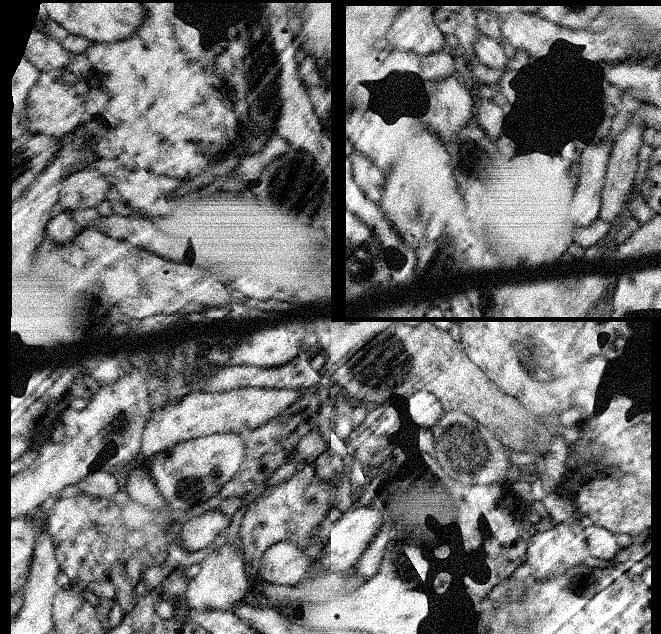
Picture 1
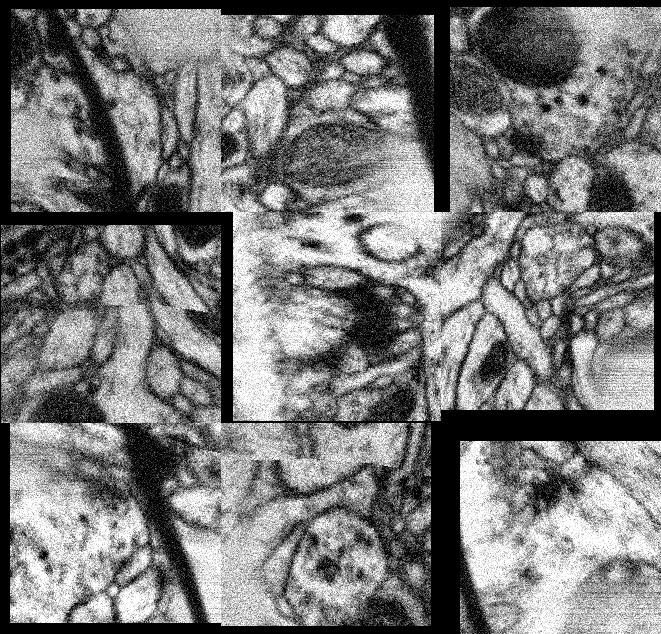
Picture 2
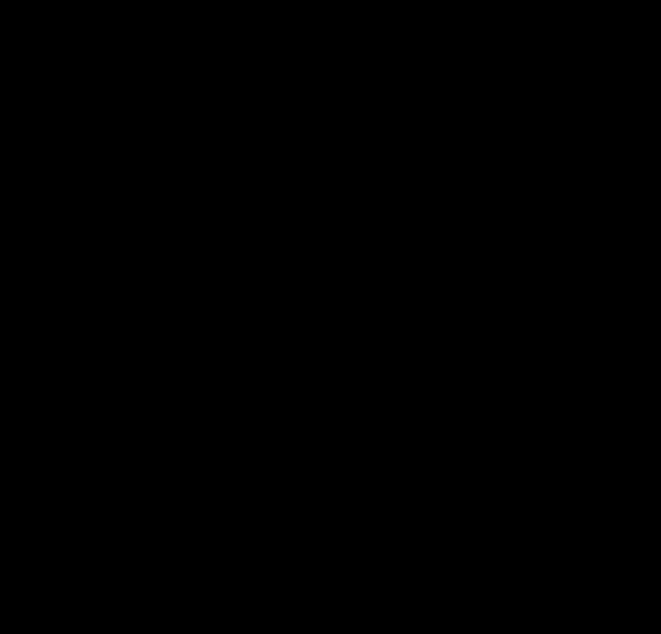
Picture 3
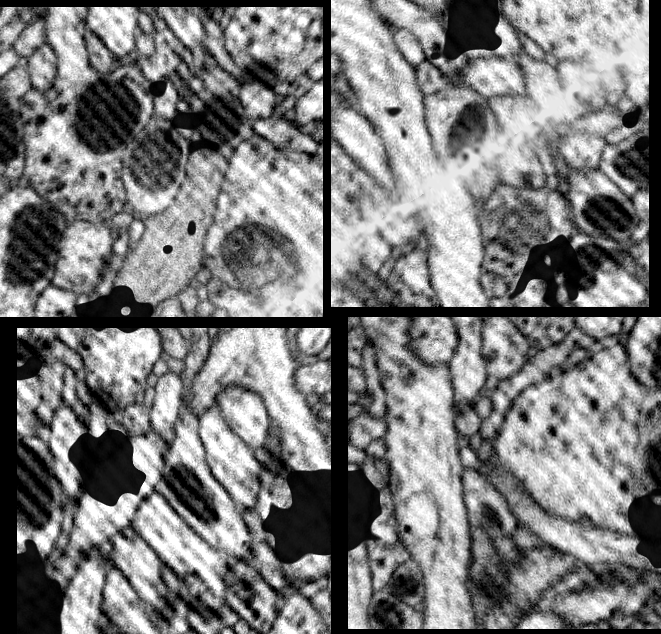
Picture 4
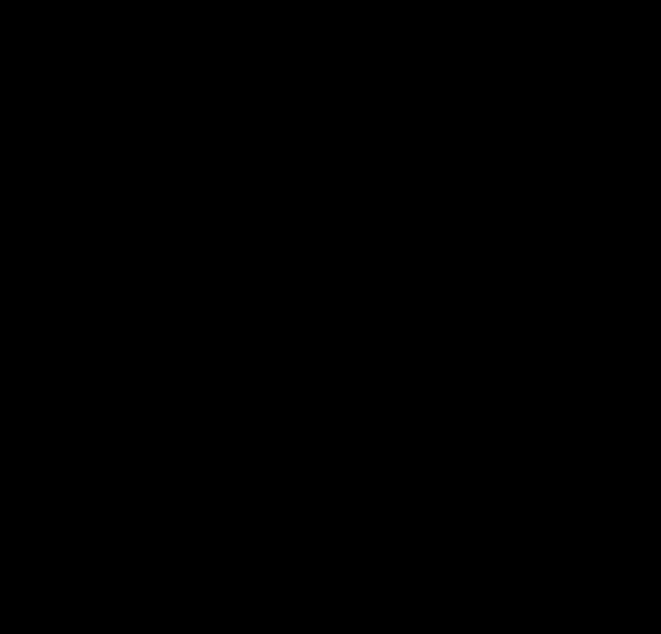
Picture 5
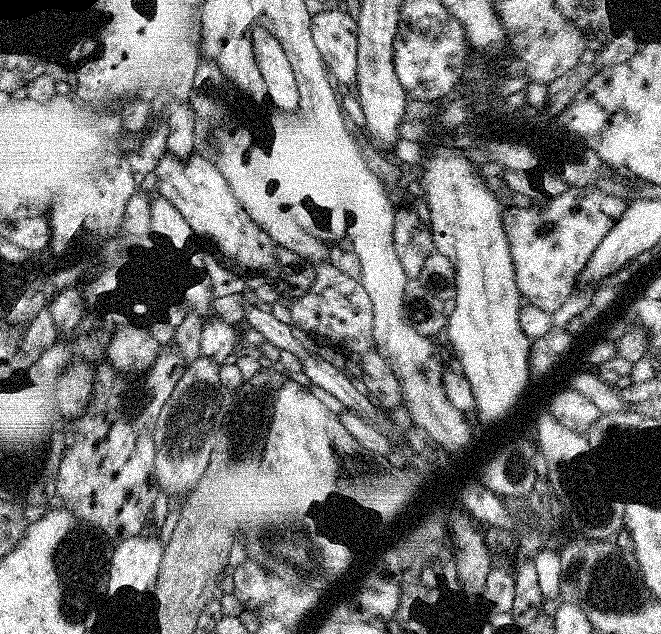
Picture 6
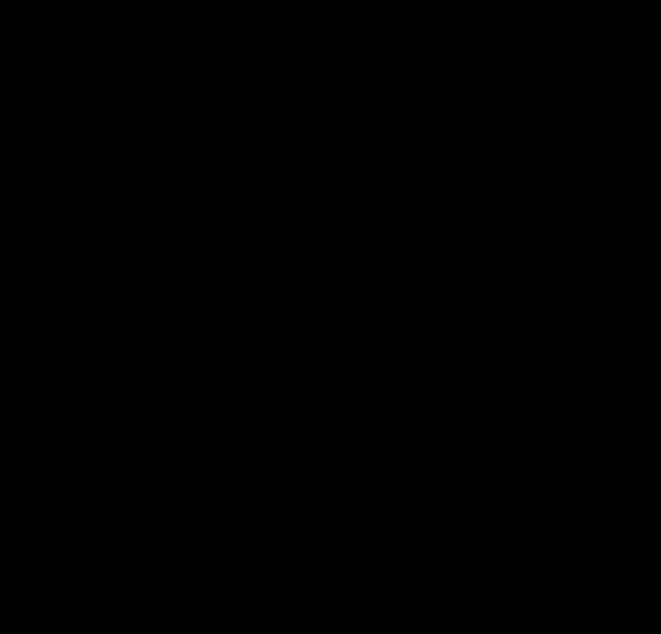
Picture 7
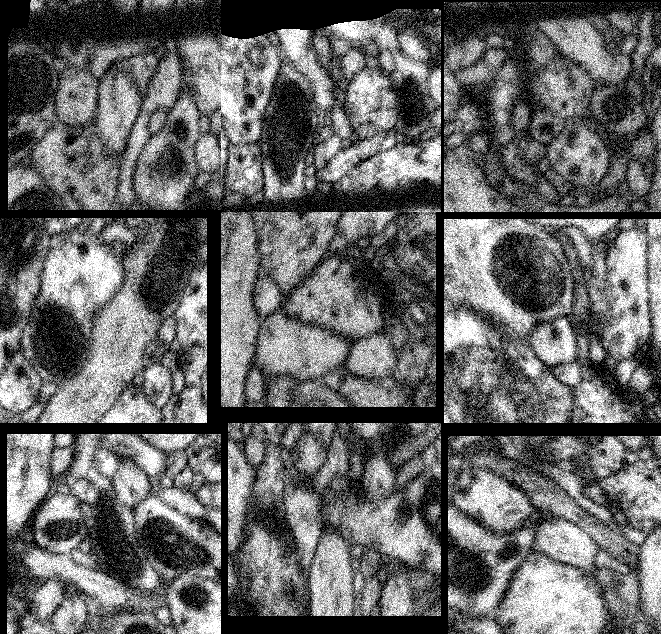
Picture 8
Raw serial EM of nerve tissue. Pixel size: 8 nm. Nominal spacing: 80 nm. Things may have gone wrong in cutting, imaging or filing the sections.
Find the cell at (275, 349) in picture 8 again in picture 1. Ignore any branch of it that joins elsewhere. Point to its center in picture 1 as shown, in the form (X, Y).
(410, 194)

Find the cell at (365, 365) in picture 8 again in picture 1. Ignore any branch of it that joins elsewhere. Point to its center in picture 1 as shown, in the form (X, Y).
(415, 26)

